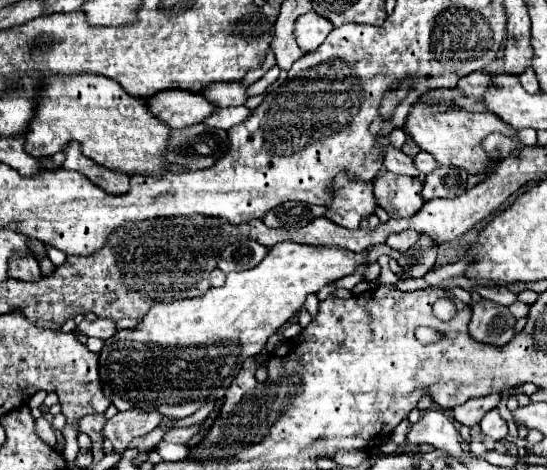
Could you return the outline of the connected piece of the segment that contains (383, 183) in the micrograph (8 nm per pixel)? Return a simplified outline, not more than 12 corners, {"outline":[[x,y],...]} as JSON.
{"outline":[[388,170],[374,178],[374,198],[390,218],[424,204],[422,182]]}

